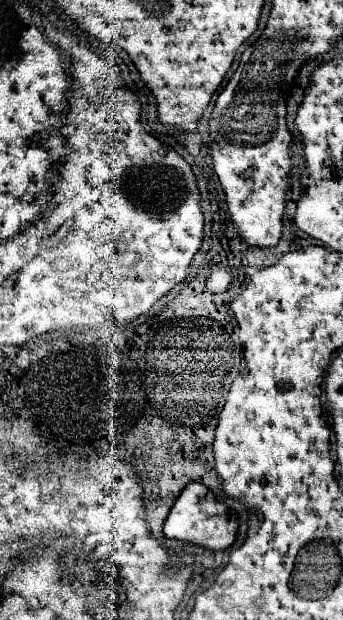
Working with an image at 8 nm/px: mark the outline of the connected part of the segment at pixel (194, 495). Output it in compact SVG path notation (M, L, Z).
M190 482L180 496L176 498L170 516L164 524L164 534L166 538L174 538L174 540L186 540L186 542L194 542L198 546L204 546L212 552L218 550L226 550L238 532L238 518L234 512L230 512L226 508L226 504L218 502L214 492L210 488L206 488L200 482Z

